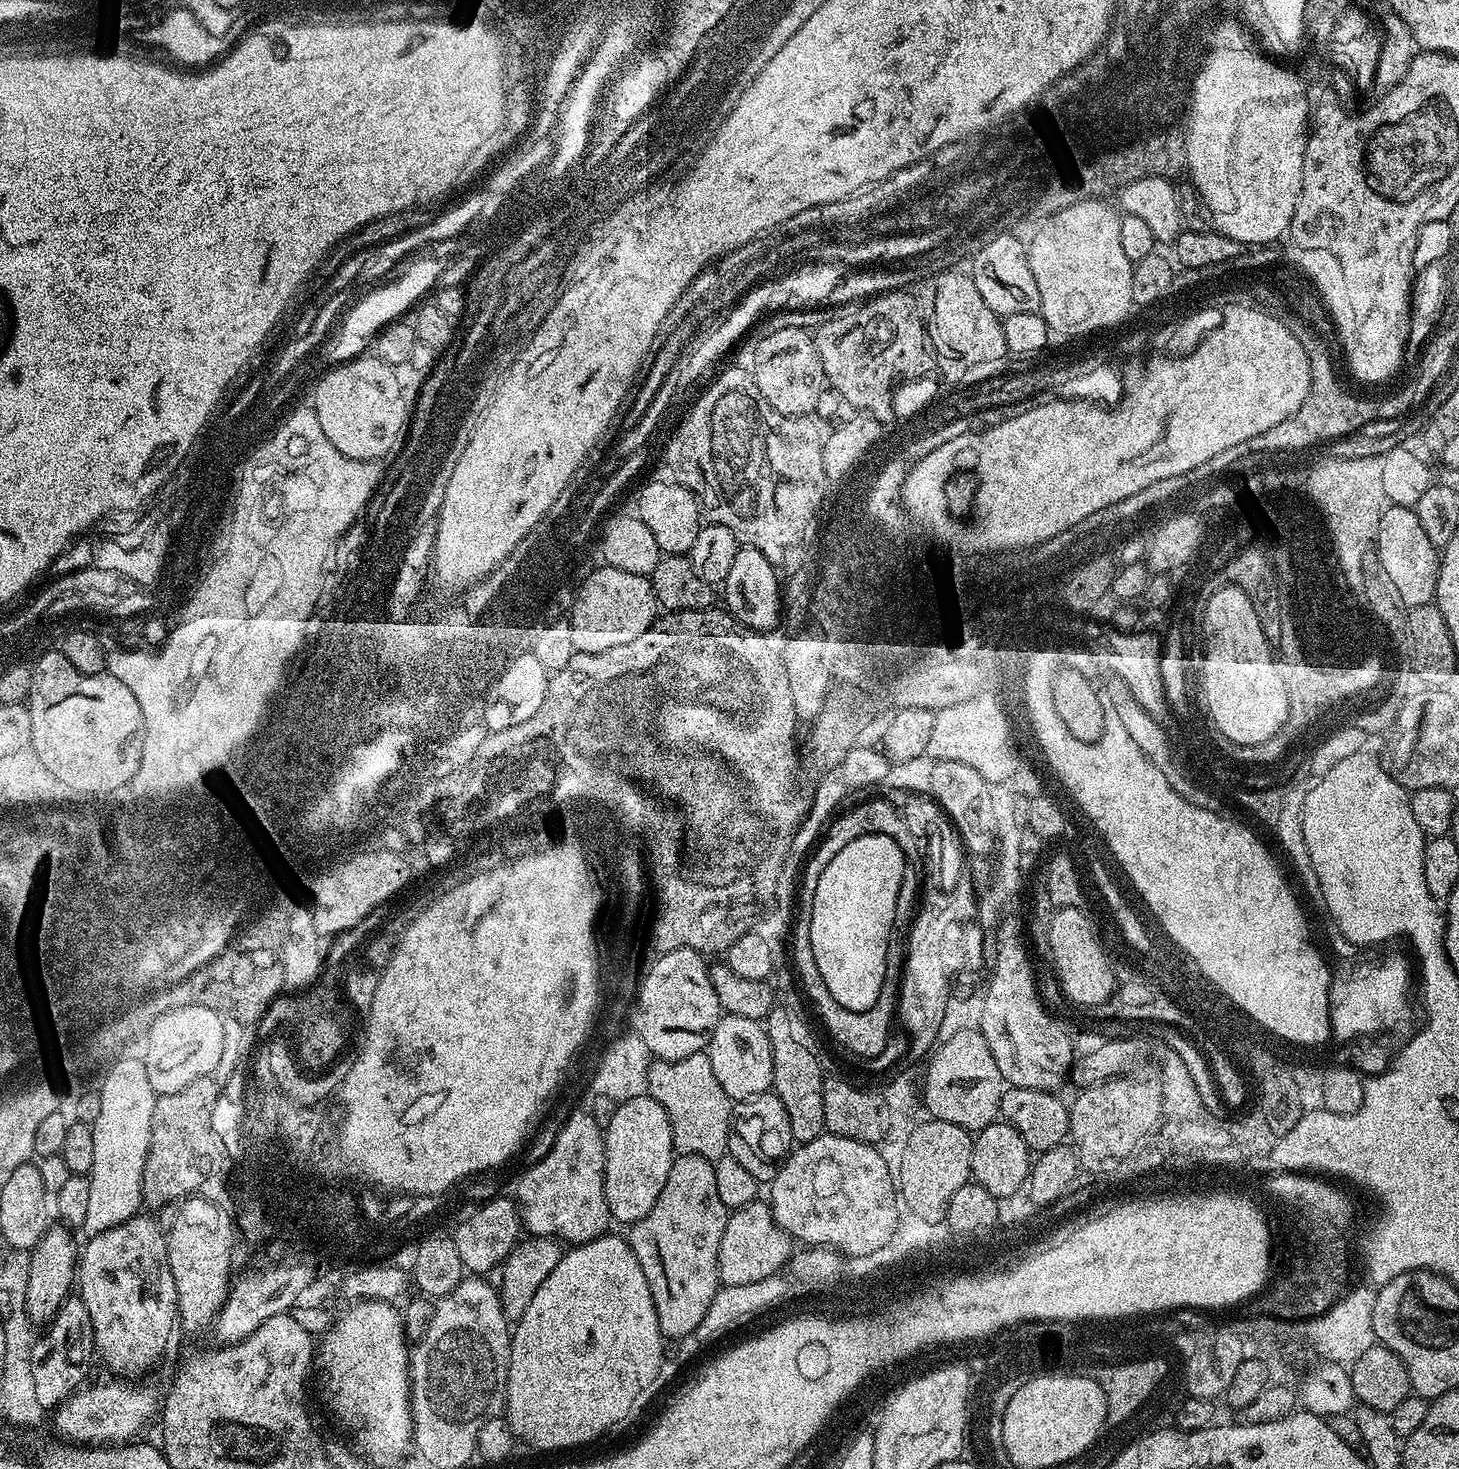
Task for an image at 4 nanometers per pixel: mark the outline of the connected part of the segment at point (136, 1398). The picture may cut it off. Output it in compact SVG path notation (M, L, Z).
M108 1378L105 1384L93 1388L81 1387L72 1397L55 1409L52 1424L61 1441L85 1446L115 1446L135 1441L148 1424L148 1419L158 1412L158 1396L148 1384L133 1382L128 1378Z

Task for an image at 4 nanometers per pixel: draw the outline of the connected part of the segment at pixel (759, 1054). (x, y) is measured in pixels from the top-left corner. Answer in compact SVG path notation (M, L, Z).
M721 1015L706 1049L714 1078L734 1102L752 1100L772 1088L772 1047L767 1027L754 1018Z

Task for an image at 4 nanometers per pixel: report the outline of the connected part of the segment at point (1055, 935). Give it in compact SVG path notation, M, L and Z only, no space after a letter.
M1060 909L1051 913L1046 935L1049 938L1051 967L1056 967L1060 988L1081 1009L1094 1008L1106 1003L1115 991L1115 978L1111 972L1104 972L1102 958L1096 956L1096 940L1088 940L1088 922L1078 910Z

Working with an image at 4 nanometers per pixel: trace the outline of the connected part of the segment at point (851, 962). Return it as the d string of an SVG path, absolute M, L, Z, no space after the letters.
M858 834L838 854L829 855L826 870L818 881L810 918L810 941L826 990L846 1010L870 1010L878 1002L882 982L889 975L886 950L892 937L904 865L904 855L894 838Z

